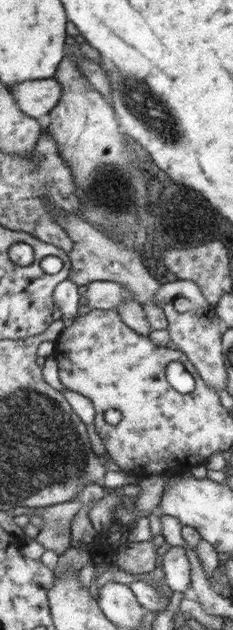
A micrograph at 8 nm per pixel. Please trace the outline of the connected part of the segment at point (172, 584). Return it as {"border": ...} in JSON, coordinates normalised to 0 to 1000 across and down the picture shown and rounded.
{"border":[[[738,867],[700,881],[691,905],[704,910],[704,925],[738,941],[820,943],[811,898],[785,867]]]}

